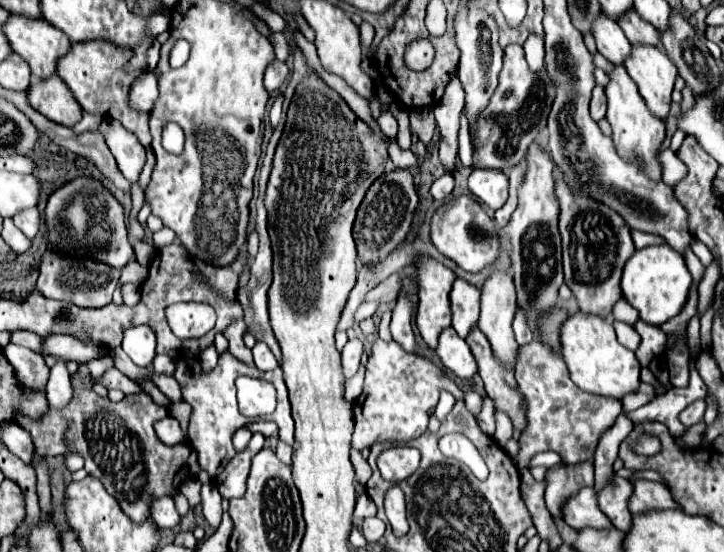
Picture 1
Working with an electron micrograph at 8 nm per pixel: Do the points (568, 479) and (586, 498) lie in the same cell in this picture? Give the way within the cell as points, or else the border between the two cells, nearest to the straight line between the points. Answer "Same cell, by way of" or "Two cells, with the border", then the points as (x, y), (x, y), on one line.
Two cells, with the border (562, 519), (562, 505), (564, 505), (564, 503), (572, 495), (575, 495), (580, 489), (583, 489), (584, 487), (594, 487)

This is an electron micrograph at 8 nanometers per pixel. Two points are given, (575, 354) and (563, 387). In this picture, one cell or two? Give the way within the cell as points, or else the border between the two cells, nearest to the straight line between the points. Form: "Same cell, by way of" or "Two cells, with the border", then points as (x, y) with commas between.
Two cells, with the border (560, 351), (566, 362), (567, 370), (570, 372), (570, 379), (575, 383), (575, 386), (579, 387), (579, 390), (621, 400)

